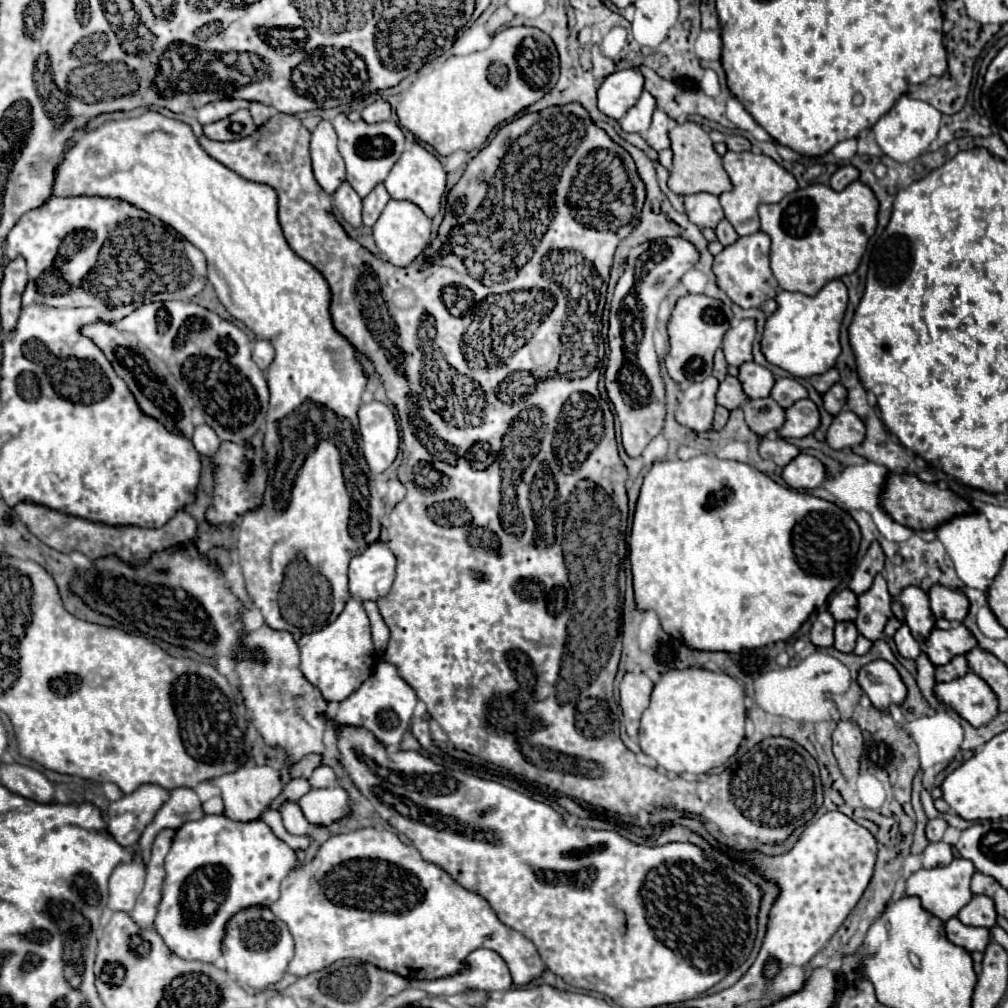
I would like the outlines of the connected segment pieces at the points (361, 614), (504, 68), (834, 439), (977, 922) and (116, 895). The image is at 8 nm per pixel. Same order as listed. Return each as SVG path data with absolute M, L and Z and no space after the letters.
M354 598L346 602L342 614L332 624L314 634L302 636L298 648L302 658L300 670L304 678L322 692L326 702L346 700L354 690L358 690L358 686L362 686L376 664L374 644L370 638L370 622L362 602Z
M504 28L494 36L490 48L468 56L450 56L440 68L418 76L402 96L396 114L400 126L430 144L438 154L448 156L456 150L480 148L494 126L540 100L556 82L558 52L552 38L538 28Z
M848 408L842 410L838 416L834 416L834 422L830 424L826 434L826 442L834 450L858 446L864 438L866 438L864 422Z
M974 896L970 904L966 904L960 914L960 922L966 926L986 926L992 928L996 924L996 910L994 910L994 900L990 896Z
M140 854L134 856L128 864L118 864L110 876L110 900L108 908L112 912L130 912L134 902L144 886L146 868L142 864Z

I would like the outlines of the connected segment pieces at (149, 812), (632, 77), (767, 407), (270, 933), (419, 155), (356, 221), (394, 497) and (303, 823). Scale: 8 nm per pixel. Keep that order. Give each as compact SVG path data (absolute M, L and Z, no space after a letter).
M142 784L136 792L112 802L106 812L108 830L122 846L138 844L144 828L152 822L170 792L156 784Z
M618 70L610 74L598 90L598 108L608 118L620 120L640 98L644 76L640 70Z
M772 398L748 400L746 406L742 406L742 410L750 430L754 430L760 436L776 432L784 424L786 410L780 404L776 404Z
M252 906L230 918L226 926L226 938L222 942L222 954L226 960L226 970L240 984L248 984L256 990L264 990L276 984L294 956L294 940L290 938L288 926L278 920L270 908Z
M412 142L406 146L406 150L402 152L402 156L398 158L398 162L392 166L392 170L384 180L384 186L392 198L406 198L414 202L430 218L436 216L440 210L440 200L445 193L446 185L447 174L440 160L434 154L430 154L426 148L422 148L418 142Z
M348 182L340 184L340 188L332 194L332 200L346 222L350 222L352 226L362 226L362 198Z
M390 480L390 482L388 482L388 496L386 496L388 506L394 506L394 504L400 502L404 496L406 496L406 488L404 488L398 480Z
M286 802L282 808L280 808L280 814L282 814L282 820L284 820L284 826L290 834L296 834L296 836L302 836L310 830L310 824L308 820L304 818L300 806L296 802Z

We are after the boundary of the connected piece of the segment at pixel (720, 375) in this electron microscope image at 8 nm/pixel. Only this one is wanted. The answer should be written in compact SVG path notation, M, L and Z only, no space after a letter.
M718 350L716 356L714 356L714 376L716 376L718 380L724 380L726 374L728 374L728 364L726 364L726 360L724 360L724 352Z

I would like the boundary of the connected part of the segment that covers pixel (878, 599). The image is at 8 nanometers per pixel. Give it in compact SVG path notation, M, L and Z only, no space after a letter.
M882 574L874 578L874 584L868 592L858 596L858 618L856 626L864 638L876 642L884 634L884 626L892 616L890 610L890 594L886 588L886 580Z

